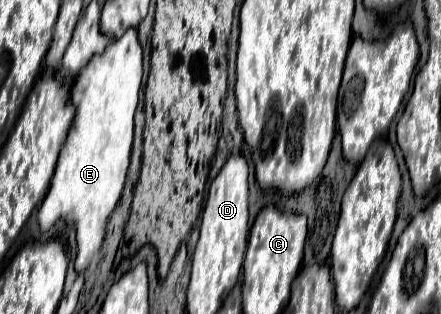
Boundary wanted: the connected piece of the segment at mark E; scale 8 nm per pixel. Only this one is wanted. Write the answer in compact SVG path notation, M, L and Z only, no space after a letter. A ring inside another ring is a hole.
M127 29L123 37L113 39L101 55L95 55L91 59L91 63L77 75L77 81L71 89L71 103L75 107L73 125L63 143L63 149L55 167L55 175L51 179L51 189L37 217L39 217L39 225L43 233L49 231L61 219L75 225L77 245L79 245L77 261L75 261L77 273L83 273L87 265L91 263L93 255L101 249L109 217L115 211L121 199L123 187L125 187L127 169L131 163L131 149L133 149L133 115L139 103L141 79L143 79L143 49L137 41L137 29Z

